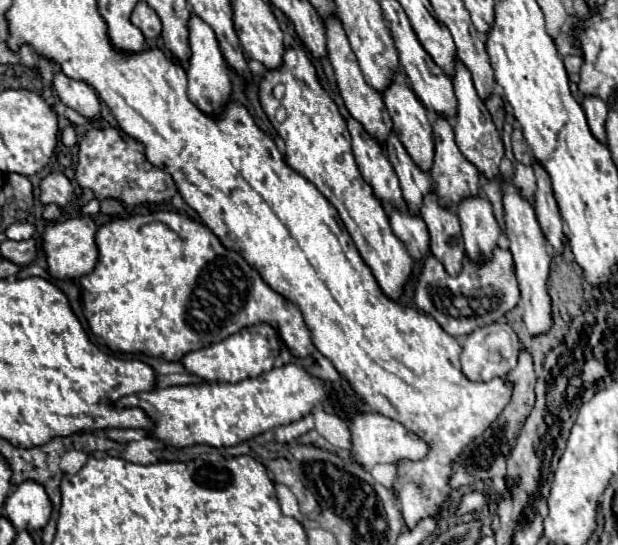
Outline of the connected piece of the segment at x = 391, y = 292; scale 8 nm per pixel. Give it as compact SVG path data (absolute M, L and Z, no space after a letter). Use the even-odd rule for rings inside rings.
M302 47L286 49L282 69L266 71L266 77L260 83L260 101L264 113L286 143L288 165L310 183L314 183L316 189L336 207L346 231L356 243L366 265L372 269L380 289L386 297L398 301L404 285L412 275L414 261L408 255L404 243L392 233L388 215L384 213L380 201L374 197L370 185L362 179L352 155L346 121L342 119L336 103L330 99L326 89L320 85L316 69ZM278 107L284 107L286 111L286 119L280 123L276 121Z

